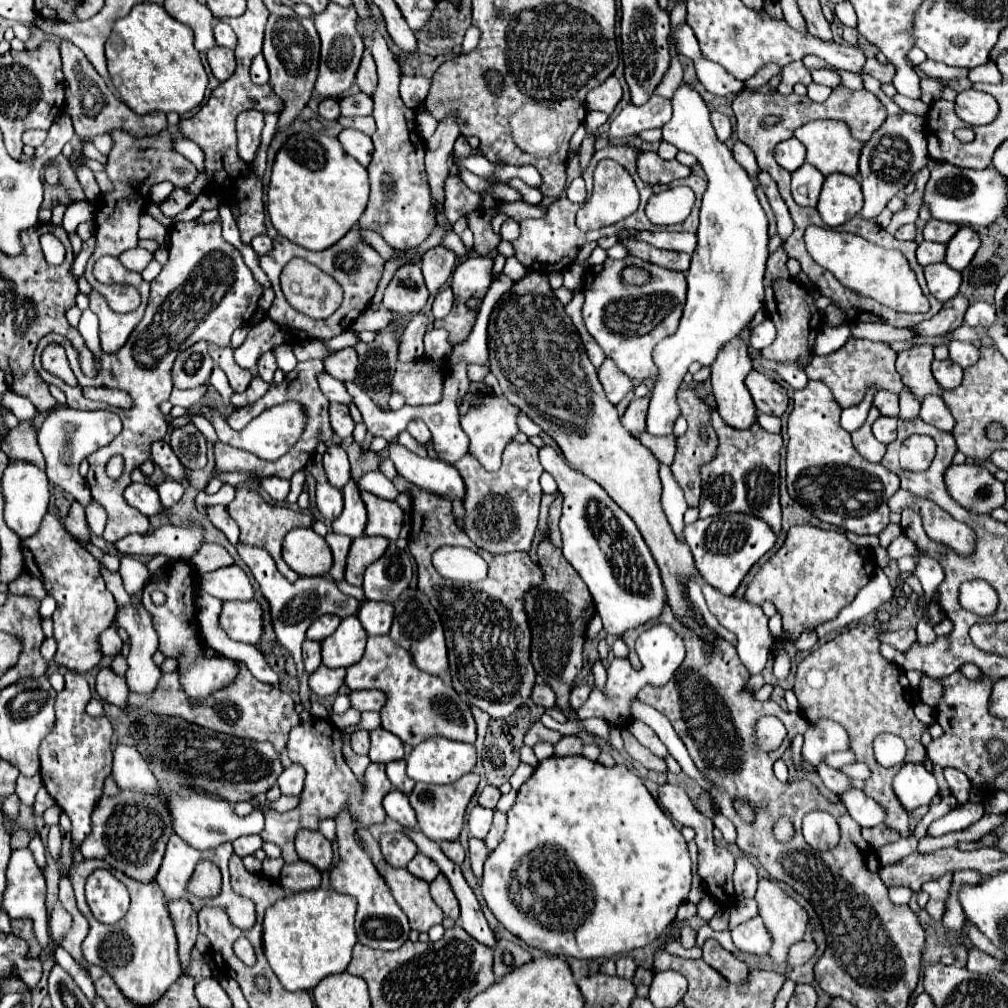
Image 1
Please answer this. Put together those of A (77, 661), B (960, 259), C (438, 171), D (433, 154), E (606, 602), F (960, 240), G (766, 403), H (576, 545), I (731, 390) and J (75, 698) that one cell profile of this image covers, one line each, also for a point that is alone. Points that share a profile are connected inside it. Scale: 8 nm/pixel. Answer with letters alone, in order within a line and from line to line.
A
B F
C D
E H
G
I
J

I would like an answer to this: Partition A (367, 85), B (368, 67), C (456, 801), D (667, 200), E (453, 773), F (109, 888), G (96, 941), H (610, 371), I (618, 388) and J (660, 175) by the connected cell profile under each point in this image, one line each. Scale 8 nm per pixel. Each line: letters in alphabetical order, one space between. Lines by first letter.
A B
C
D
E
F
G
H I
J

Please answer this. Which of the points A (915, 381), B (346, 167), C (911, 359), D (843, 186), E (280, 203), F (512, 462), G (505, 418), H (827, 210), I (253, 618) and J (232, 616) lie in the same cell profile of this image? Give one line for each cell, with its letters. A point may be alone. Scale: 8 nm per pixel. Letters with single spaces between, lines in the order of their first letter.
A C
B E
D H
F
G
I J

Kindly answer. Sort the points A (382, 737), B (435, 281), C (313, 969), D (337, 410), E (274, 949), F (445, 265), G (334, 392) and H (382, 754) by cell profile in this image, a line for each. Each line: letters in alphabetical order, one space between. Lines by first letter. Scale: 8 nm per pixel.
A H
B F
C E
D
G

